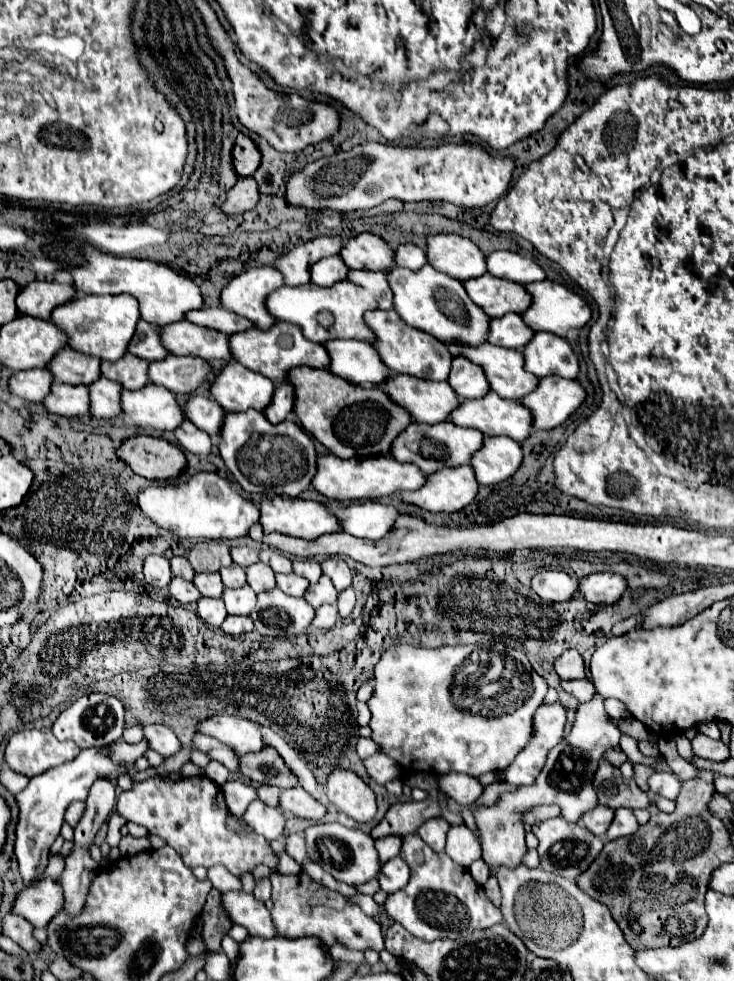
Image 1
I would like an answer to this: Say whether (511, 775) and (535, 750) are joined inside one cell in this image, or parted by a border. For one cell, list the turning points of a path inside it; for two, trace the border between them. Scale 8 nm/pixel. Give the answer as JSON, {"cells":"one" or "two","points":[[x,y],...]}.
{"cells":"one","points":[[519,775]]}

